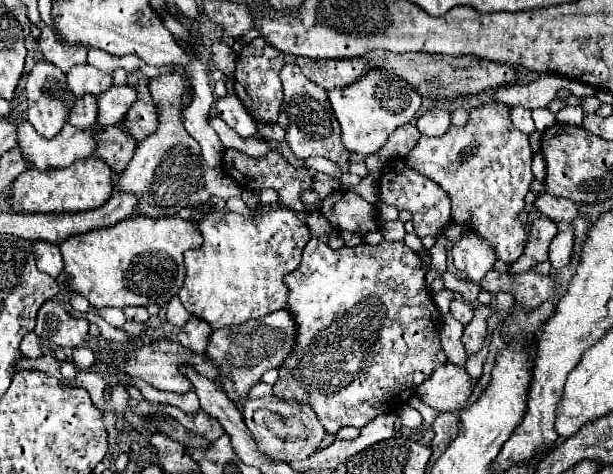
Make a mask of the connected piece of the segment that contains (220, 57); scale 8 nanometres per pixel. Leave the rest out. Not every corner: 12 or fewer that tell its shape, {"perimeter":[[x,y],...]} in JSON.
{"perimeter":[[226,44],[212,46],[212,66],[234,78],[236,52]]}

